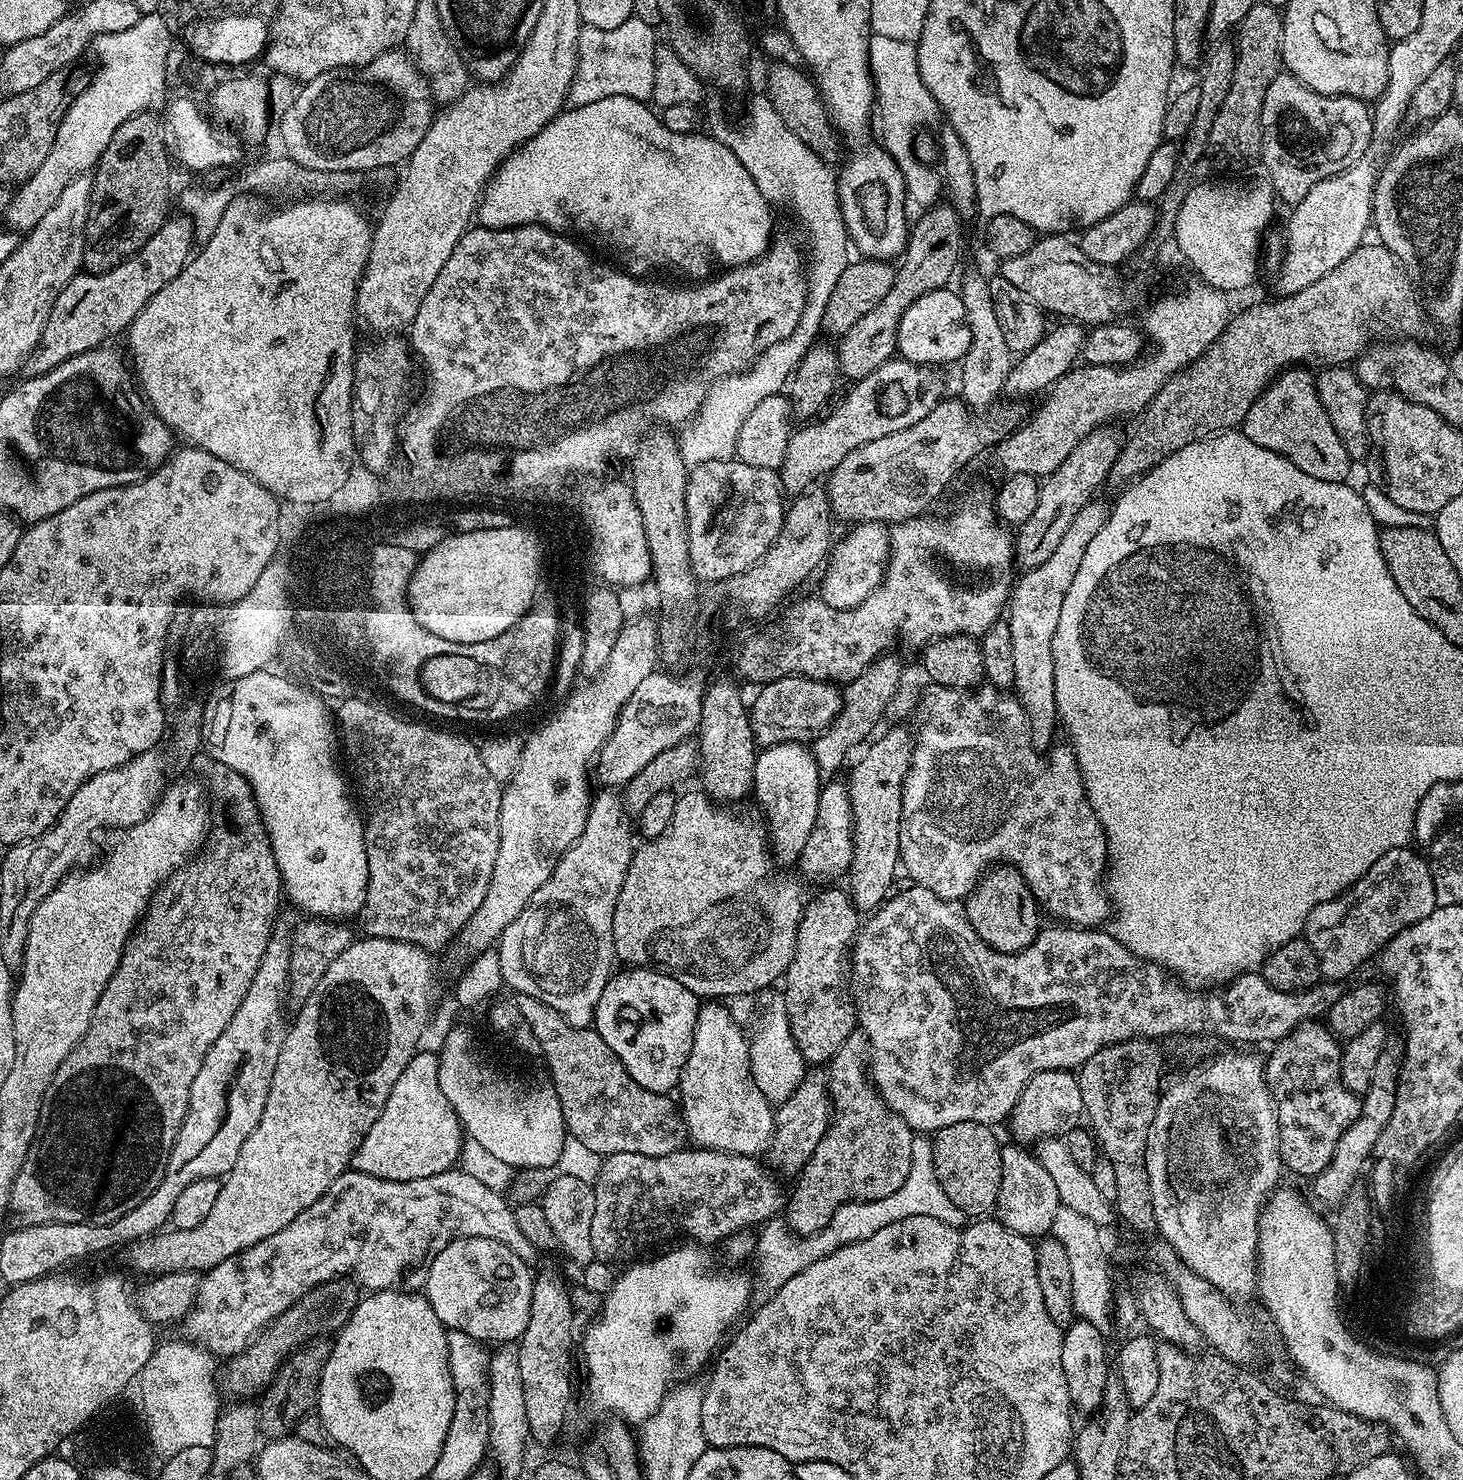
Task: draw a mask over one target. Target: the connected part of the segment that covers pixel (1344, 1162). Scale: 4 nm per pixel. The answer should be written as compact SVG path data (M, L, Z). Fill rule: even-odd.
M1396 1038L1389 1039L1388 1044L1382 1050L1378 1063L1374 1066L1374 1075L1370 1078L1370 1090L1362 1093L1360 1101L1360 1116L1353 1124L1338 1138L1338 1146L1334 1146L1334 1158L1311 1181L1312 1192L1324 1204L1339 1205L1340 1201L1348 1198L1349 1192L1357 1187L1356 1175L1369 1163L1368 1155L1376 1152L1376 1143L1386 1130L1386 1122L1390 1122L1390 1114L1394 1114L1394 1098L1398 1094L1398 1082L1400 1081L1400 1070L1404 1059L1404 1050L1401 1041Z

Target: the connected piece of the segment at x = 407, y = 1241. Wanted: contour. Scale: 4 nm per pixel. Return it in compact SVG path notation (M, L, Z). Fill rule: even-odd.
M355 1170L346 1171L340 1175L339 1181L333 1184L332 1189L325 1196L318 1198L318 1202L314 1202L314 1206L302 1210L302 1214L298 1214L298 1218L294 1218L294 1222L290 1222L290 1226L282 1226L282 1230L278 1230L278 1234L270 1234L270 1238L250 1246L245 1252L240 1252L233 1259L222 1262L203 1273L198 1284L196 1303L193 1304L182 1321L182 1329L184 1328L183 1339L193 1344L199 1344L201 1348L208 1349L217 1358L238 1356L269 1324L275 1322L287 1308L297 1304L307 1292L313 1292L320 1284L325 1284L337 1278L351 1278L356 1281L361 1289L371 1290L372 1292L392 1290L397 1285L408 1290L419 1289L422 1284L422 1277L432 1260L451 1240L460 1238L478 1238L479 1236L490 1238L494 1242L502 1242L502 1246L514 1250L514 1254L518 1254L518 1258L522 1258L526 1262L532 1262L532 1259L538 1256L538 1249L530 1242L530 1238L526 1238L526 1234L522 1234L522 1226L518 1226L515 1207L507 1199L504 1201L504 1198L501 1193L495 1192L489 1186L485 1186L477 1179L472 1178L470 1174L461 1170L430 1174L430 1178L414 1178L413 1180L387 1180L386 1178L374 1178L370 1174L362 1174Z

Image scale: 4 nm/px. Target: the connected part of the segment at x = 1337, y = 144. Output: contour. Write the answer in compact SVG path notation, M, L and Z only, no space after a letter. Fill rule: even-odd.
M1282 70L1270 82L1266 90L1266 98L1262 98L1262 142L1260 154L1262 165L1268 171L1267 179L1272 185L1272 191L1288 203L1295 206L1299 200L1306 198L1318 182L1331 176L1337 176L1357 164L1362 154L1372 141L1372 114L1369 105L1358 98L1349 96L1327 96L1310 90L1291 72Z

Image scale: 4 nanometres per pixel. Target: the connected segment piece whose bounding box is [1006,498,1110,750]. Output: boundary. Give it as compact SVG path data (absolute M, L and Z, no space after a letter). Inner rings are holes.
M1093 498L1082 506L1082 510L1074 516L1074 520L1066 527L1062 540L1055 546L1050 558L1042 565L1023 573L1015 581L1010 593L1010 599L1006 605L1006 619L1010 626L1010 638L1014 653L1014 682L1012 688L1016 701L1024 707L1024 713L1030 726L1032 744L1037 750L1047 750L1052 747L1054 737L1058 732L1058 717L1056 715L1056 699L1054 698L1054 634L1058 630L1058 618L1062 618L1062 602L1066 602L1066 590L1074 582L1074 574L1078 574L1078 566L1082 566L1082 554L1086 554L1086 546L1090 546L1094 534L1102 530L1102 526L1108 521L1109 505L1103 504L1100 498Z

